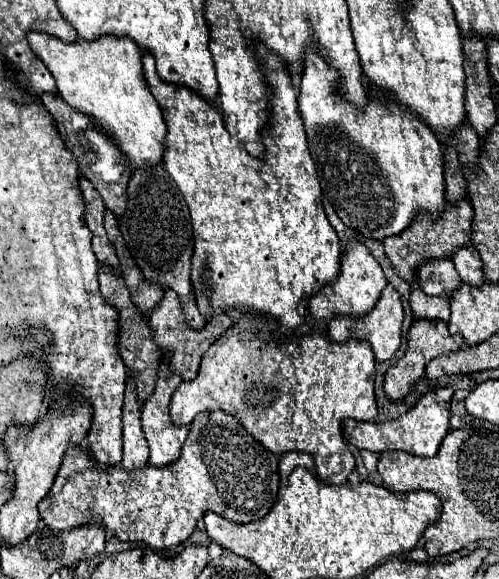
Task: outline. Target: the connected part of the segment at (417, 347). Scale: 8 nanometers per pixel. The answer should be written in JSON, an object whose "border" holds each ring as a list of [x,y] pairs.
{"border":[[[414,320],[414,324],[408,330],[408,348],[404,358],[400,358],[392,368],[388,368],[386,378],[384,378],[384,392],[390,396],[390,400],[402,400],[410,388],[418,382],[418,378],[424,374],[426,364],[440,354],[454,352],[462,346],[462,336],[460,334],[450,334],[448,324],[444,320]]]}

